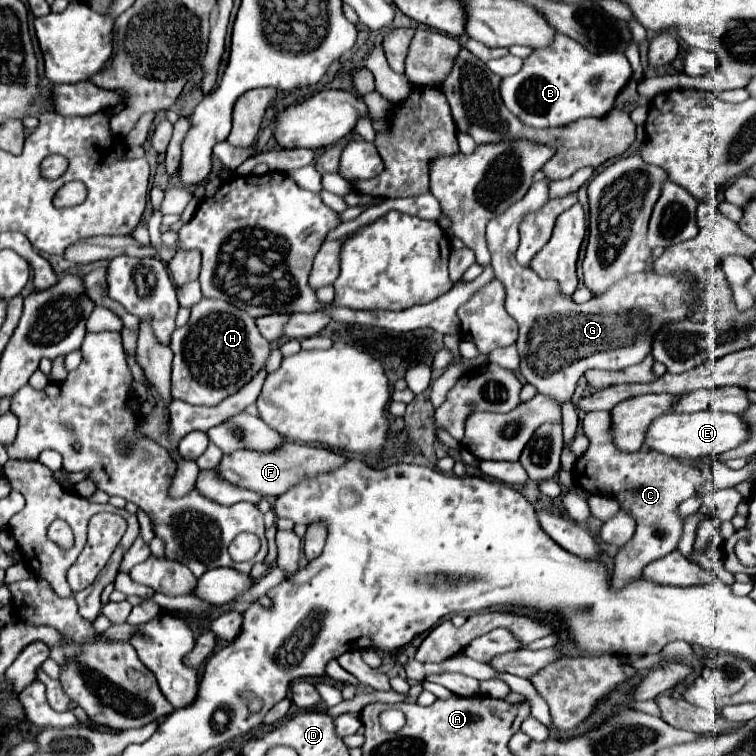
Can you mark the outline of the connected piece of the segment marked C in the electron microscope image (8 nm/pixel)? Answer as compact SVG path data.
M587 412L583 420L583 430L589 438L589 448L583 456L577 458L573 466L573 478L577 486L593 484L589 492L613 496L619 506L623 506L623 510L627 510L637 520L637 532L633 540L623 546L615 556L611 582L621 588L637 580L649 562L659 560L667 556L673 548L677 548L683 534L683 518L677 514L677 508L683 500L697 494L697 488L703 482L703 474L697 466L685 464L665 454L657 454L655 450L619 450L611 436L611 412Z

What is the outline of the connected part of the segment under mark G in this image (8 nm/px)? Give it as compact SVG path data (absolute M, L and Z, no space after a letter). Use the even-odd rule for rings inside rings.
M543 178L541 182L533 182L525 198L521 198L517 204L509 206L503 214L493 218L487 224L487 244L489 252L493 256L491 266L495 270L495 278L505 286L505 308L519 324L519 340L517 348L521 354L521 376L533 384L541 394L557 398L559 404L571 400L577 380L591 368L597 370L623 370L633 364L639 364L645 356L651 354L653 338L655 334L669 322L679 322L685 318L691 318L693 304L695 304L695 288L687 274L629 274L623 280L617 282L617 286L611 286L603 296L593 298L585 304L575 304L571 298L563 298L559 290L555 290L553 280L541 280L533 270L523 268L515 260L515 250L519 246L519 224L529 214L545 206L549 202L549 178Z

